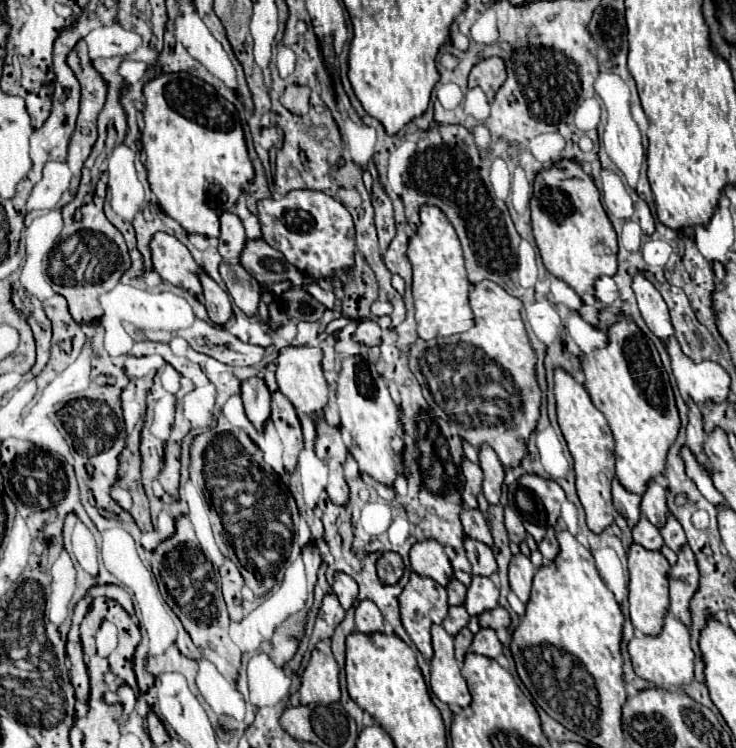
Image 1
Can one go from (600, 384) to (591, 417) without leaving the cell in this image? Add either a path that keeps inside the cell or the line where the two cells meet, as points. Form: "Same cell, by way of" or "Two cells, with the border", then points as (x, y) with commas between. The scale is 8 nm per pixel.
Two cells, with the border (583, 381), (593, 405), (603, 413), (611, 428), (614, 439), (616, 476)

